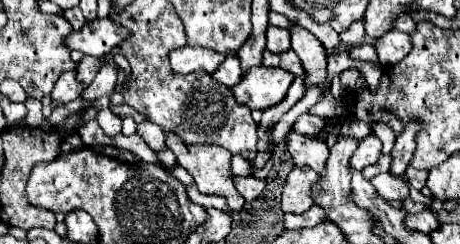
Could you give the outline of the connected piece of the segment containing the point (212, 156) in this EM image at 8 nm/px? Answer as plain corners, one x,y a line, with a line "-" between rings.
165,133
167,147
177,155
181,167
185,167
201,193
213,193
227,197
231,211
243,209
243,197
237,193
231,175
231,153
223,147
187,147
183,139
173,133

